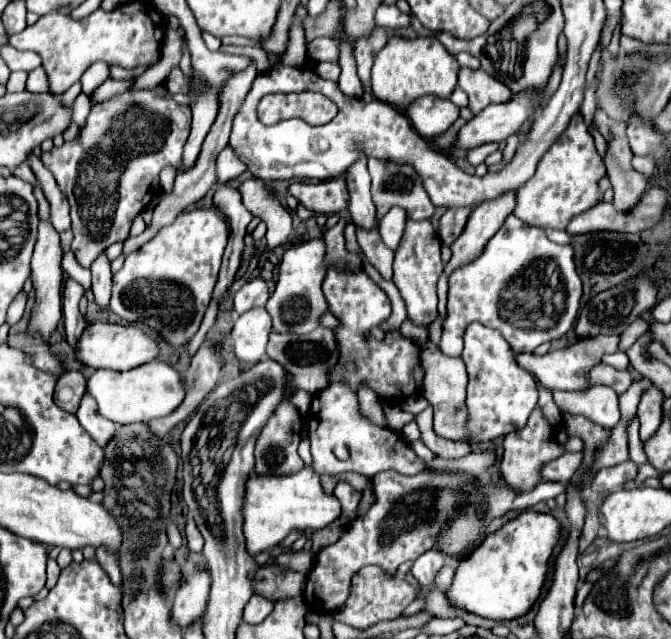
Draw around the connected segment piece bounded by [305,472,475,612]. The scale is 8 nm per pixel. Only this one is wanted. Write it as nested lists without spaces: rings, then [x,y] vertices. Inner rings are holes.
[[[381,472],[373,478],[375,502],[369,510],[355,518],[349,528],[341,534],[341,538],[329,546],[325,546],[317,558],[315,566],[309,572],[305,600],[313,610],[319,612],[335,612],[349,598],[351,578],[369,564],[379,564],[379,568],[393,576],[399,564],[415,560],[425,550],[437,544],[437,530],[441,530],[441,522],[445,518],[453,518],[453,510],[461,506],[461,486],[465,482],[475,482],[467,474],[437,474],[437,472],[421,472],[415,476],[405,476],[397,472]]]

